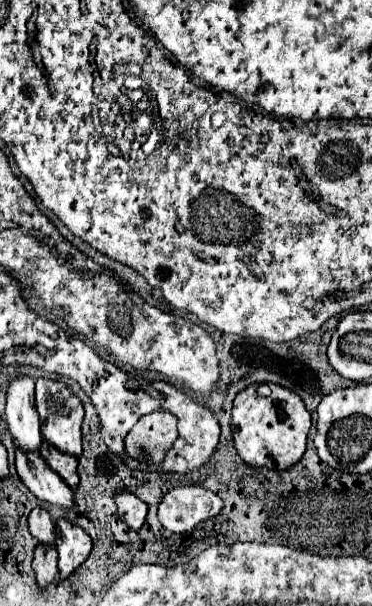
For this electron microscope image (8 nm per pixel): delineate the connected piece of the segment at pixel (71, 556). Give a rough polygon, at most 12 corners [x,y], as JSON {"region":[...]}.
{"region":[[61,517],[55,523],[65,579],[89,557],[91,537]]}

